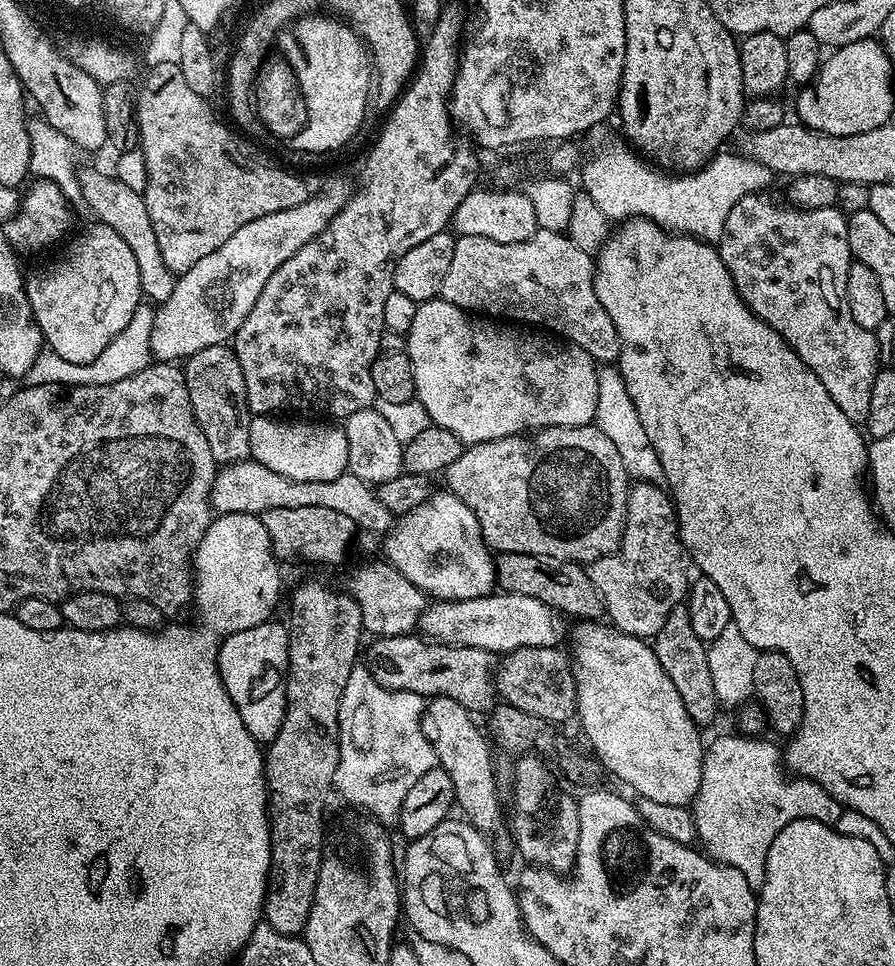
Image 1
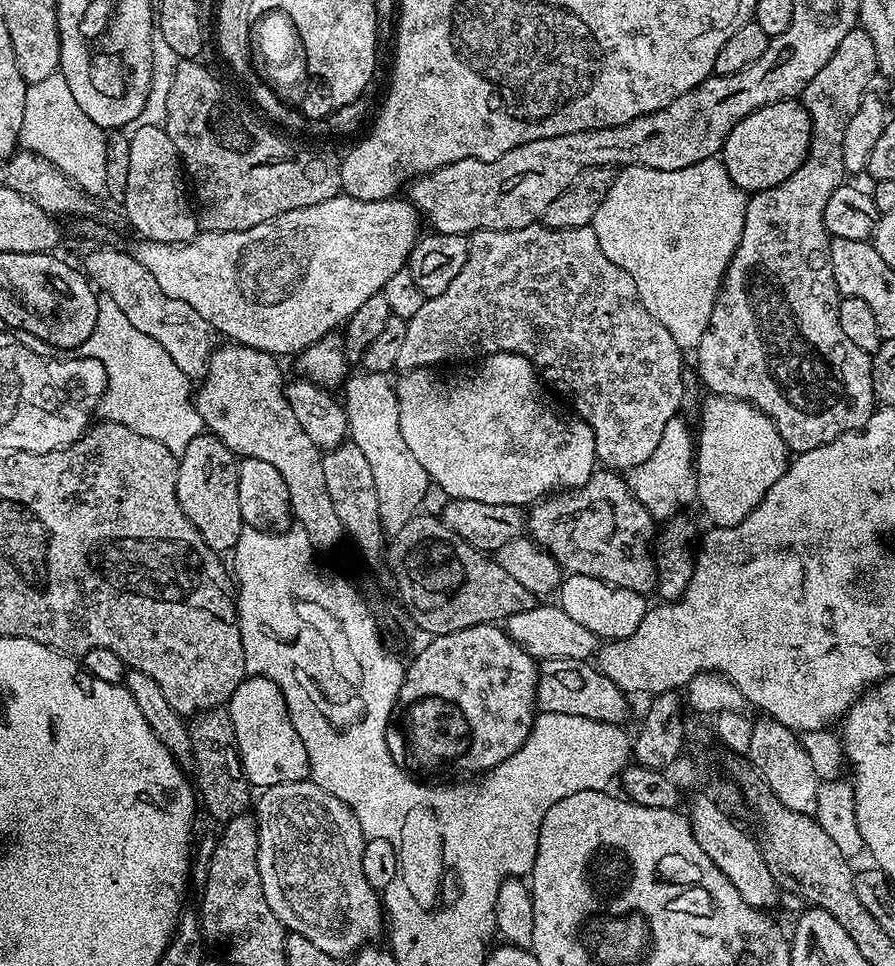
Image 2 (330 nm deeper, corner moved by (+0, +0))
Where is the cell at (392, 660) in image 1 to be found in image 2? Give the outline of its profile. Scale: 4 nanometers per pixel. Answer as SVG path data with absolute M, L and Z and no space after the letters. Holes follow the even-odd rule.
M558 658L546 660L539 665L536 677L536 706L540 712L553 712L554 714L578 714L582 718L597 720L603 724L623 725L628 716L629 693L623 692L606 674L602 674L595 663L588 660L571 660L570 658Z

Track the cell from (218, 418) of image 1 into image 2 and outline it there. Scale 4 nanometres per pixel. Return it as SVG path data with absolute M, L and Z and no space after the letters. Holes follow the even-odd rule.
M211 434L196 436L178 456L178 502L198 534L206 538L206 546L221 554L235 549L246 527L239 510L238 472L236 453Z

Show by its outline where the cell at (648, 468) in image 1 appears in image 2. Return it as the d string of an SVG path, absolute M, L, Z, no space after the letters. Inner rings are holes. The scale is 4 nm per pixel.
M677 414L666 422L662 430L662 439L658 442L654 454L642 462L642 466L629 468L626 473L628 488L646 506L653 521L663 522L672 519L688 503L697 499L696 494L696 457L694 455L694 432L688 429L683 415Z

